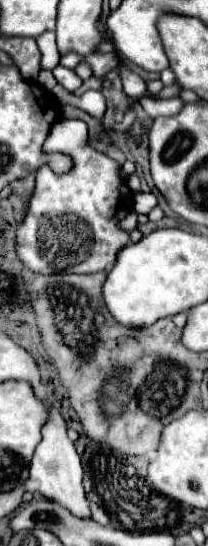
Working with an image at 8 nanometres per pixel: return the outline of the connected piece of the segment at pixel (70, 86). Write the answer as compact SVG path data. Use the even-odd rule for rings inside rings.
M55 66L55 68L53 68L53 74L55 74L57 82L59 82L65 90L69 90L69 92L75 92L75 90L83 84L81 78L79 78L73 70L69 70L69 68L65 68L65 66Z

